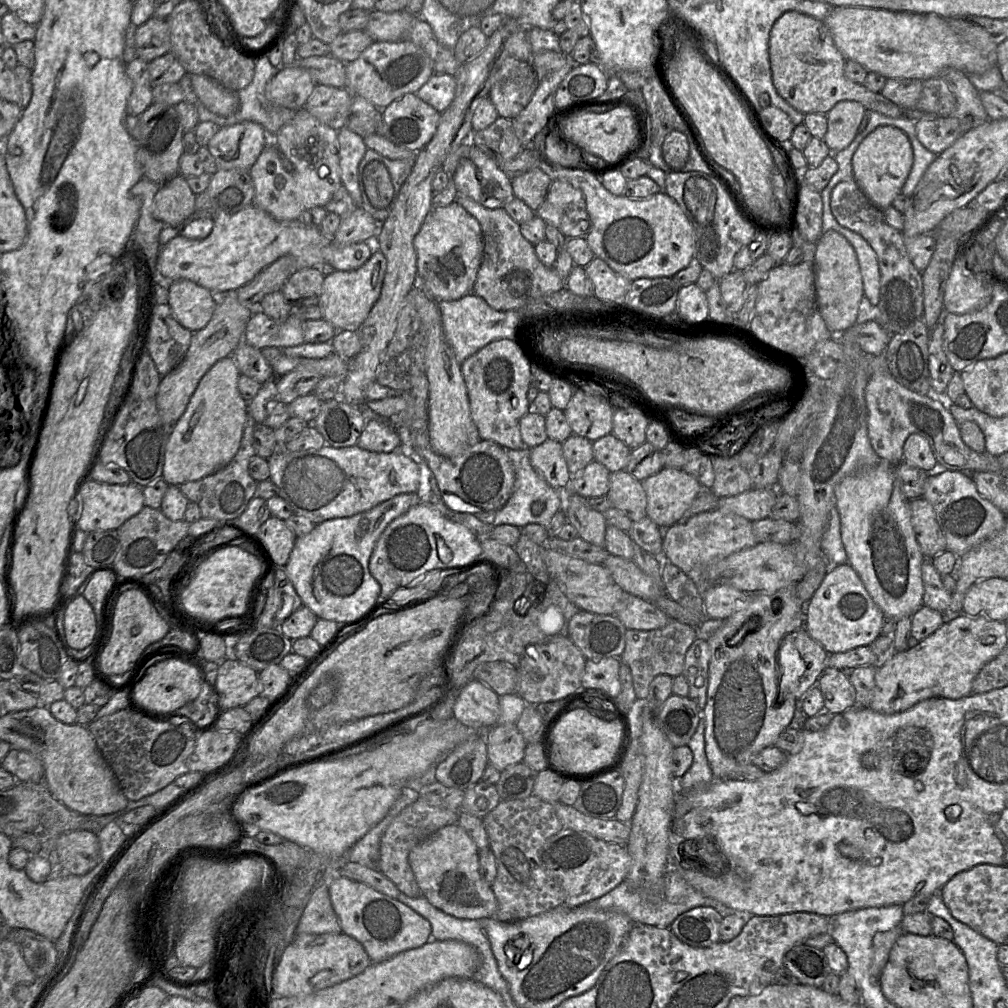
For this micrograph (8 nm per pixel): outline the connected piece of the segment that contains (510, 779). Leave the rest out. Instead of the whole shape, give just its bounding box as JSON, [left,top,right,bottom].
[495,762,537,801]

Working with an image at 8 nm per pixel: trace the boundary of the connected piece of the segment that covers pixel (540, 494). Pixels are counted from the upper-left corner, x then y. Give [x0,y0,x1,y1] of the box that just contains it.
[475,448,565,531]

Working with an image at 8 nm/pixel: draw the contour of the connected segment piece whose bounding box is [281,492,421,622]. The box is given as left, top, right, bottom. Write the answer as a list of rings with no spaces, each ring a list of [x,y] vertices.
[[[417,492],[402,493],[365,512],[316,524],[310,533],[297,537],[287,564],[281,568],[284,568],[303,605],[318,618],[335,622],[353,620],[362,615],[373,604],[381,591],[378,581],[369,571],[369,560],[376,542],[395,518],[420,502]]]

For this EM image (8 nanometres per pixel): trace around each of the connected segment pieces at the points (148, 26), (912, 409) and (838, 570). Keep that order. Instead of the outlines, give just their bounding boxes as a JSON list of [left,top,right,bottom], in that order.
[[135,17,171,62],[865,375,999,472],[805,563,885,654]]

